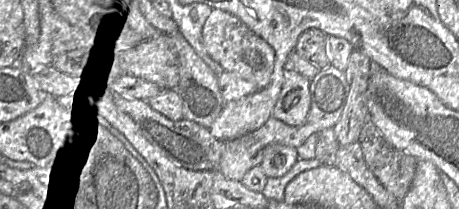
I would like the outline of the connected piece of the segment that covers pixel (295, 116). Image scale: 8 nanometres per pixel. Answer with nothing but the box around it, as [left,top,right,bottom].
[273,70,311,126]

